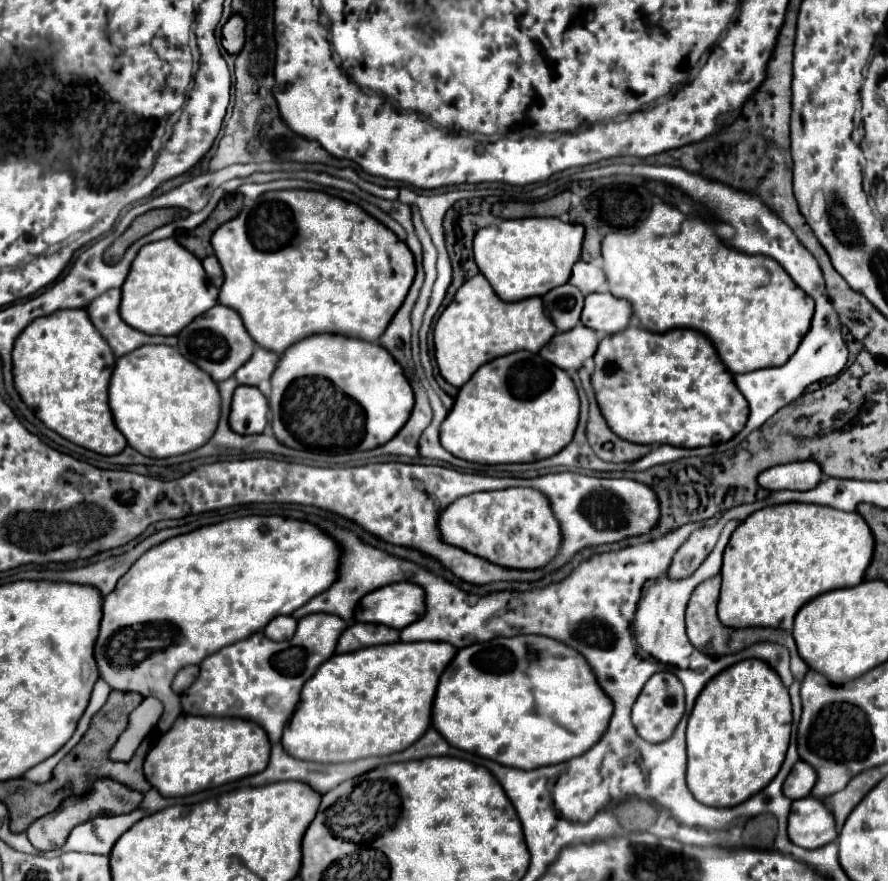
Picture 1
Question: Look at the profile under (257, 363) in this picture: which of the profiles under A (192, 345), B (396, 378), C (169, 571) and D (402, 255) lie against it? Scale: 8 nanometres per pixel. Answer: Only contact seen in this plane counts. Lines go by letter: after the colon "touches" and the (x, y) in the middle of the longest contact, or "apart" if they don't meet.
A: touches (245, 362)
B: touches (275, 368)
C: apart
D: touches (268, 349)

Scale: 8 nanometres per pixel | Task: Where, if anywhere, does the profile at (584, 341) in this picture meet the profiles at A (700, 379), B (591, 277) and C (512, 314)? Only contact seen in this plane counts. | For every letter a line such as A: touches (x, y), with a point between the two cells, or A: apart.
A: touches (597, 346)
B: apart
C: touches (547, 342)

